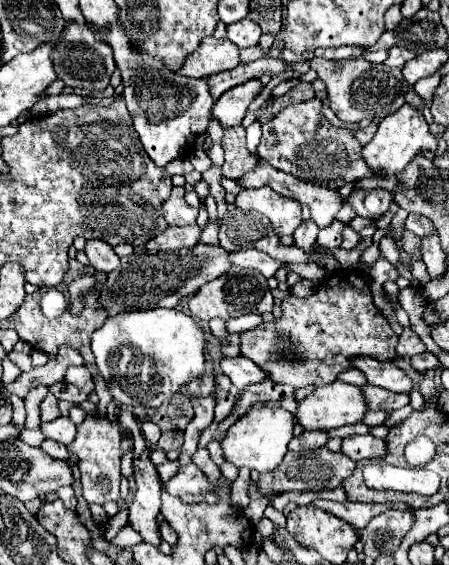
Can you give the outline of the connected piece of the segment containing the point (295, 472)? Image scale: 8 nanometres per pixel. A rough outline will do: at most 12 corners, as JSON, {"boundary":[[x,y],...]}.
{"boundary":[[328,447],[288,451],[264,491],[342,487],[356,463]]}

